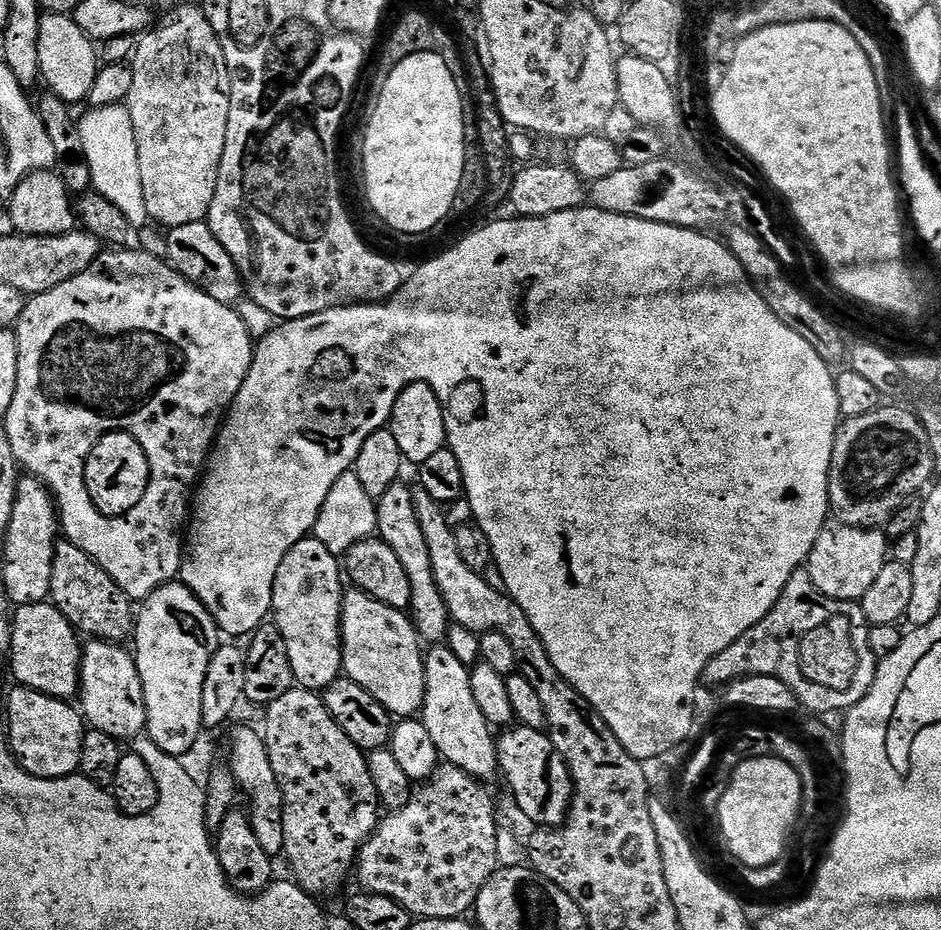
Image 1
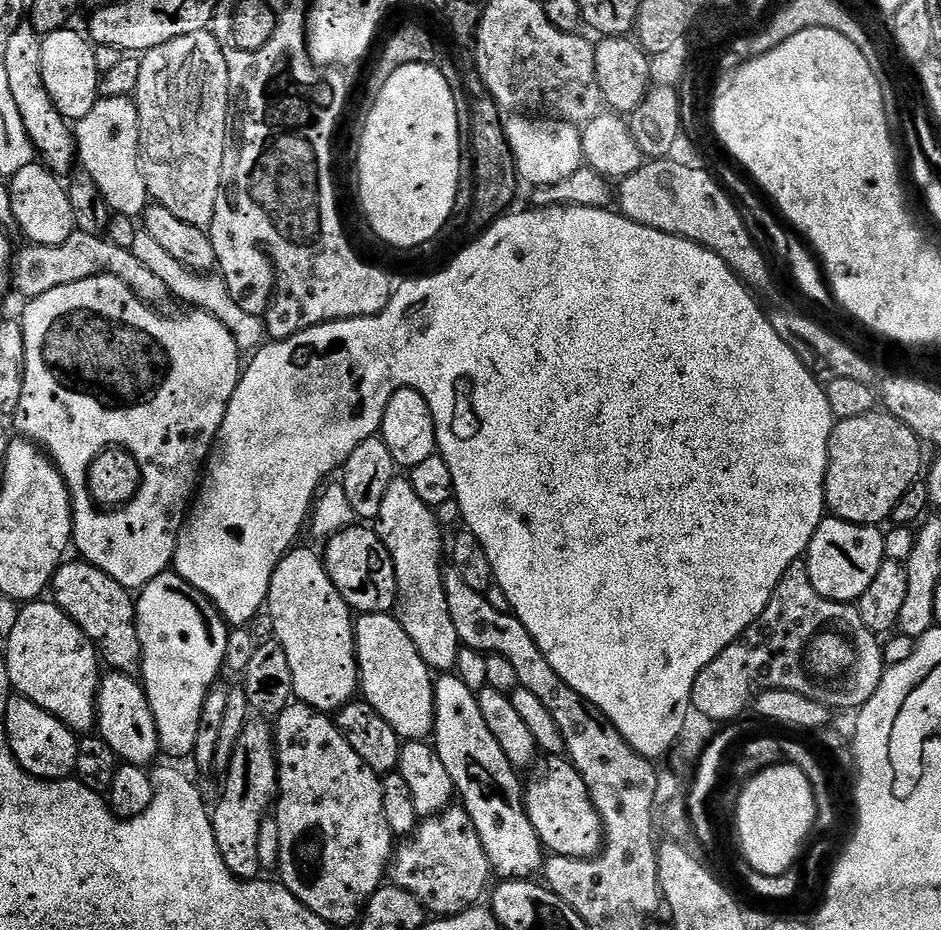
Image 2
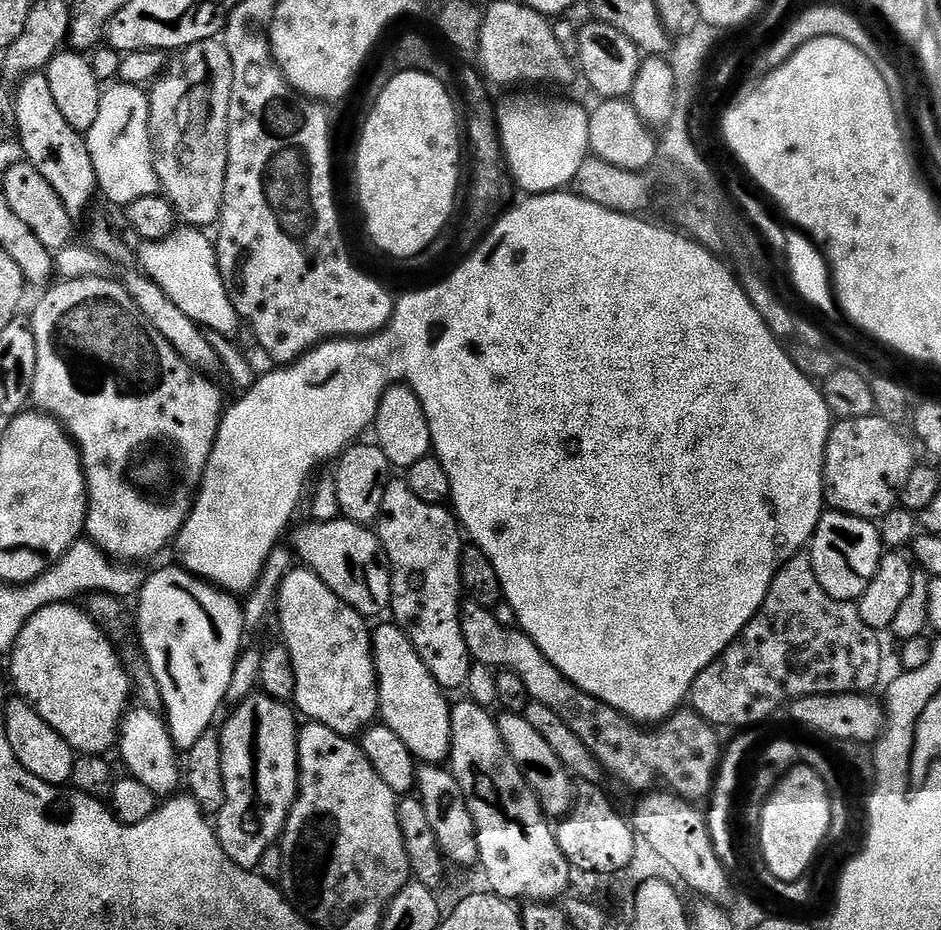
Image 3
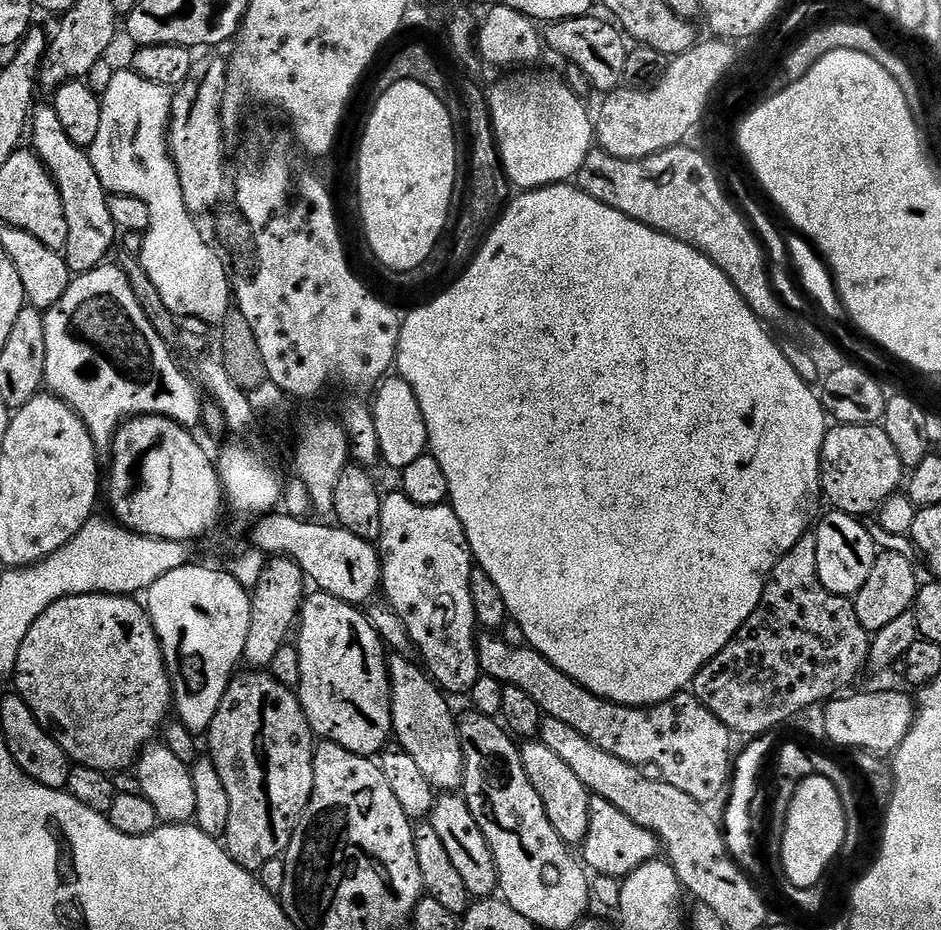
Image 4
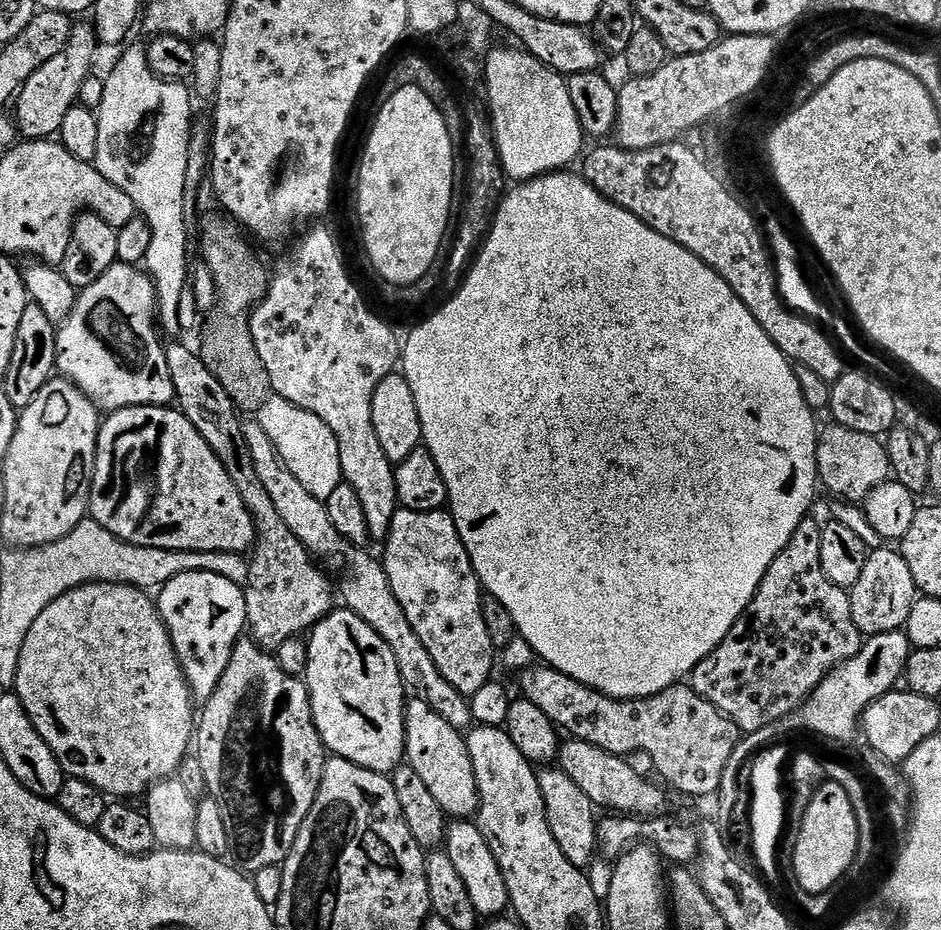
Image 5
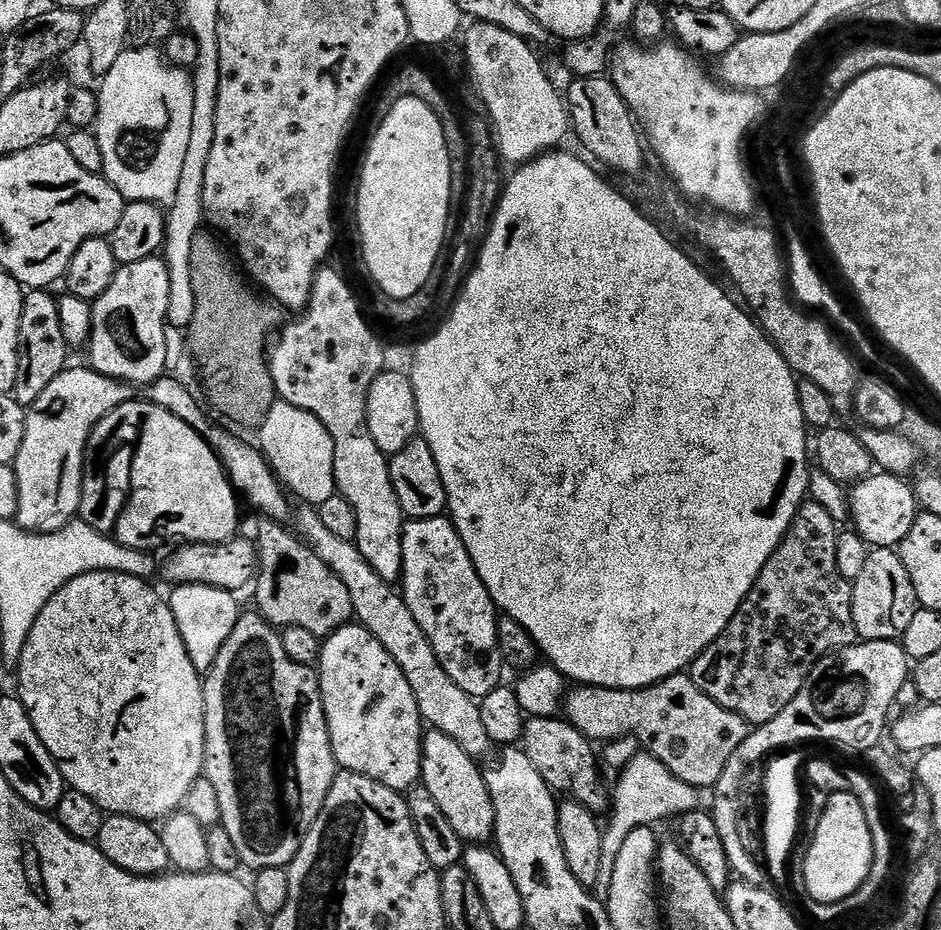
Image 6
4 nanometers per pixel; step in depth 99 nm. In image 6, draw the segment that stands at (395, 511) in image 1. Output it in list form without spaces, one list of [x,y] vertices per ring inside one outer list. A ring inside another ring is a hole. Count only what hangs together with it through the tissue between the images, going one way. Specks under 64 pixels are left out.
[[[447,515],[426,518],[425,520],[408,520],[402,534],[402,554],[404,555],[404,574],[402,577],[402,595],[414,622],[422,626],[422,634],[434,646],[434,654],[450,674],[454,686],[466,690],[473,698],[483,698],[493,690],[501,687],[500,675],[506,672],[506,665],[498,646],[498,609],[490,598],[474,562]]]

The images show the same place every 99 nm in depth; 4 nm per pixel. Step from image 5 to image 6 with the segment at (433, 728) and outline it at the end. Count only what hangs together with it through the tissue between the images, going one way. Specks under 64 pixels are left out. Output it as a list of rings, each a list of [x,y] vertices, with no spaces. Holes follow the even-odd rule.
[[[425,731],[424,757],[420,774],[422,787],[430,790],[430,798],[438,802],[442,814],[450,818],[450,826],[458,833],[460,839],[468,846],[484,846],[496,835],[496,819],[494,818],[494,802],[490,798],[488,784],[484,780],[484,772],[477,761],[454,738],[445,732]]]

